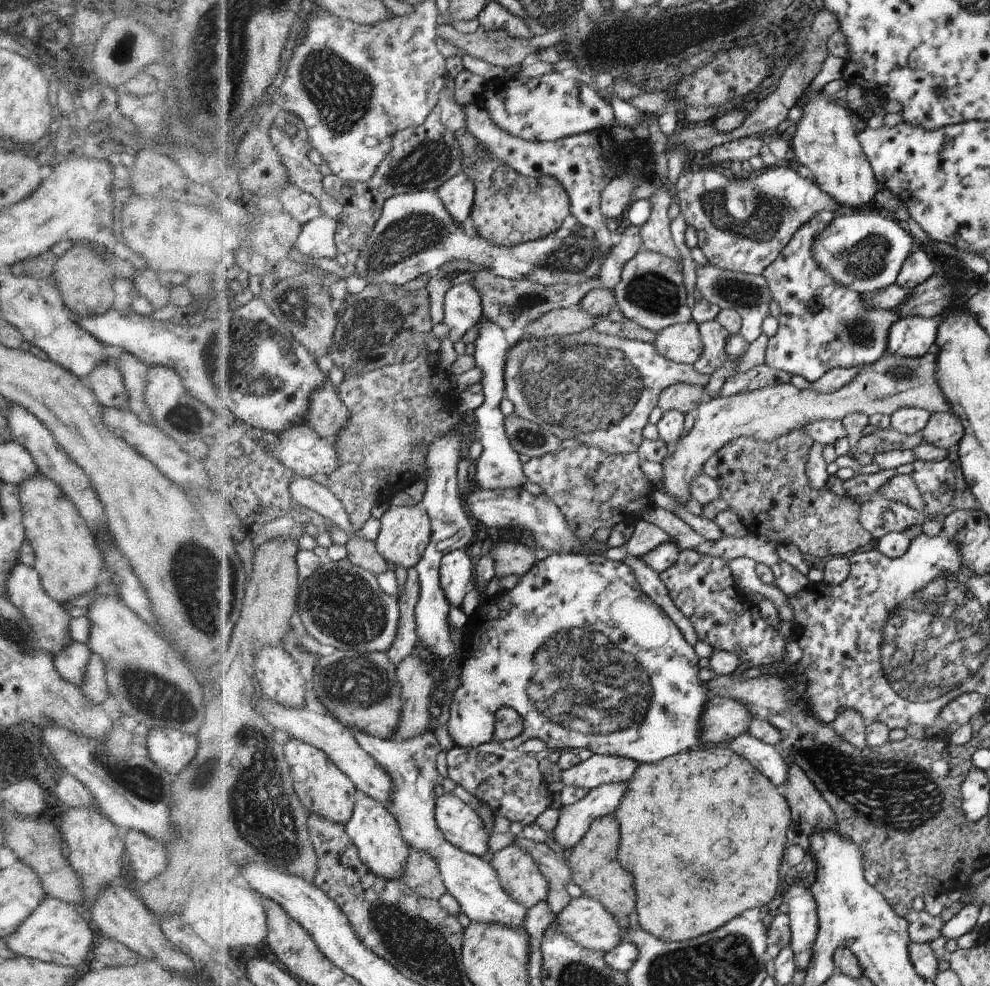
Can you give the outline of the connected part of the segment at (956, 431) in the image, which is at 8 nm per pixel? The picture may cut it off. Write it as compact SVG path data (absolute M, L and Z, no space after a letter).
M950 410L931 414L922 434L923 440L928 444L934 444L941 449L952 450L965 436L965 428L962 420Z

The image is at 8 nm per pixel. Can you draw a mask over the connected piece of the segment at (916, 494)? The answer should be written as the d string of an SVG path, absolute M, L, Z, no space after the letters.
M894 475L881 486L881 495L884 499L898 501L915 511L923 511L925 508L925 502L912 475Z

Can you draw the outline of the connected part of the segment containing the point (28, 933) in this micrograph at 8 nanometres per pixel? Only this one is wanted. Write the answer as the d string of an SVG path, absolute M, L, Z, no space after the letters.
M46 896L42 904L21 924L14 934L5 938L6 944L17 954L45 963L54 963L63 967L78 967L86 958L91 957L94 934L72 903Z

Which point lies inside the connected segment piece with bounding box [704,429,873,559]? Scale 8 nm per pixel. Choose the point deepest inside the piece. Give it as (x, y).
(765, 483)

